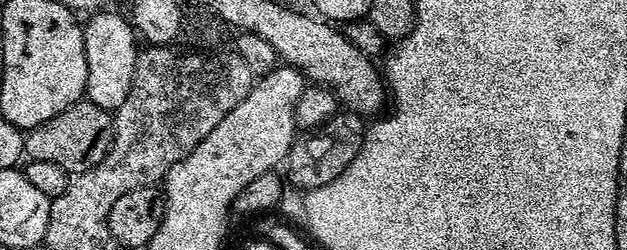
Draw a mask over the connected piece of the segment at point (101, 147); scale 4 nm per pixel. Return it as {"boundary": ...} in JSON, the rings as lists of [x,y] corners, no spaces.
{"boundary":[[[81,101],[62,109],[58,117],[50,117],[42,125],[33,127],[24,136],[24,153],[31,161],[50,161],[66,169],[69,176],[81,175],[84,171],[94,169],[106,157],[112,144],[113,112],[98,105]]]}

